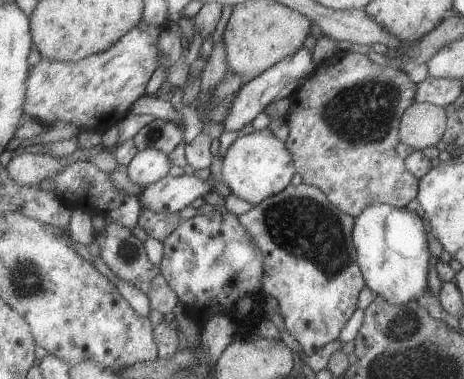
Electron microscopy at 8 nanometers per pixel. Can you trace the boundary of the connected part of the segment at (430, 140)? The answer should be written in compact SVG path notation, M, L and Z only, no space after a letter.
M414 102L402 115L399 126L400 143L421 150L434 146L442 140L446 127L445 107Z

